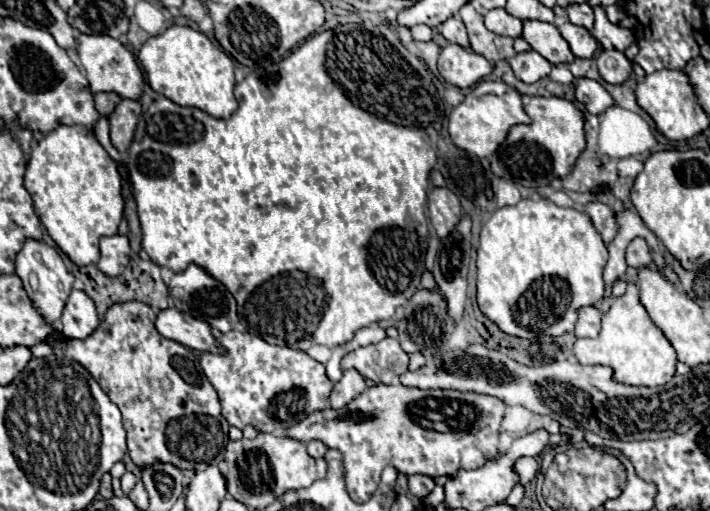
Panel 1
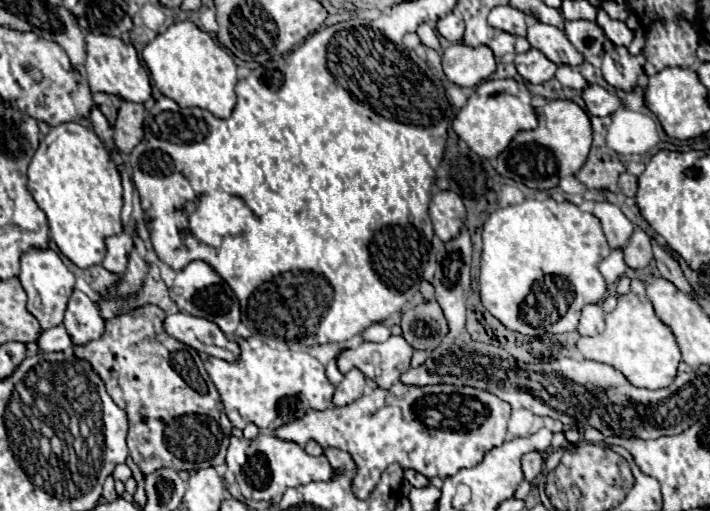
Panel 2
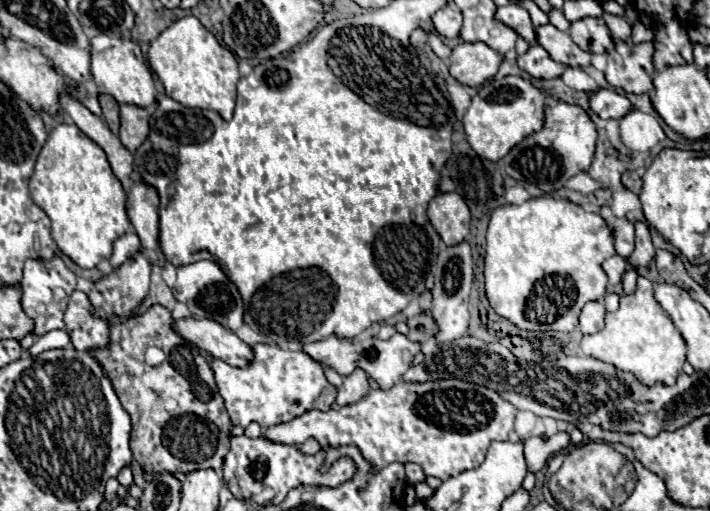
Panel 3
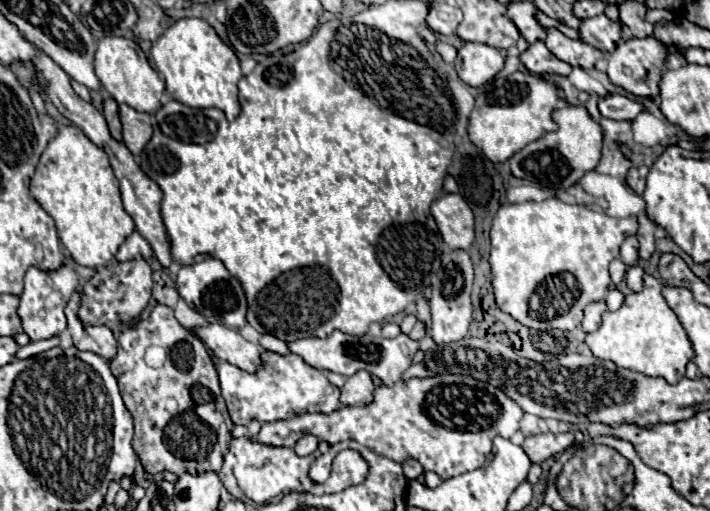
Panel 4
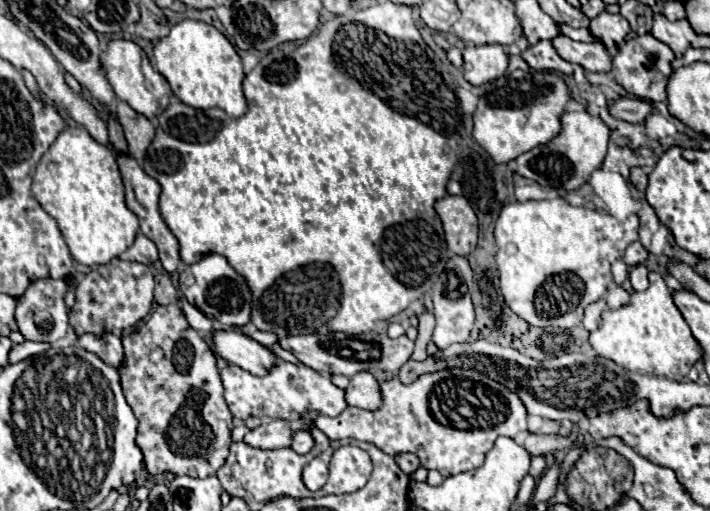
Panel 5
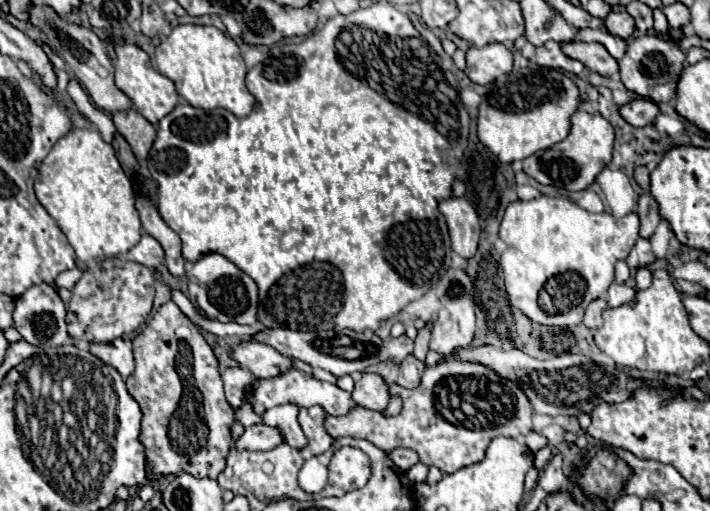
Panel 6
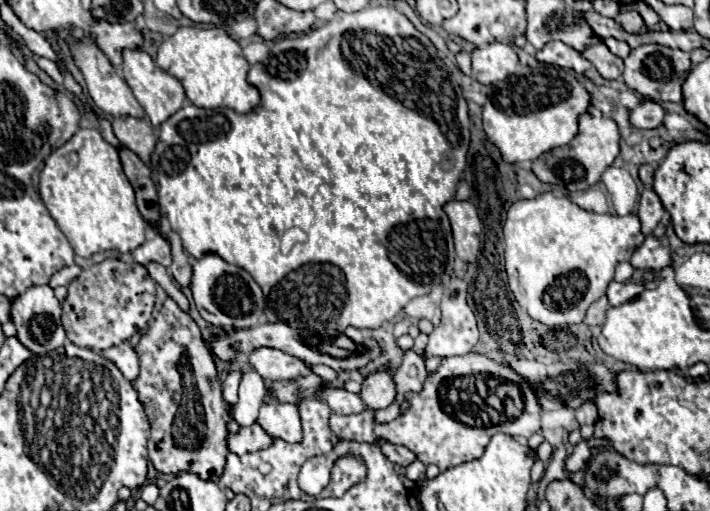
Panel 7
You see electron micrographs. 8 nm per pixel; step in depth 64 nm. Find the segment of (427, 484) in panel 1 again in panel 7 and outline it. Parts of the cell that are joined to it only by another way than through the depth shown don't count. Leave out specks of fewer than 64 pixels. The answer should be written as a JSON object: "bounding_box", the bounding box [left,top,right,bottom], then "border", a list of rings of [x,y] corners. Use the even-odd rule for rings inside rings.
{"bounding_box":[376,438,416,466],"border":[[[380,438],[376,444],[378,444],[378,448],[382,450],[382,454],[384,454],[388,460],[396,462],[396,464],[404,464],[404,466],[408,466],[408,464],[416,458],[412,452],[408,452],[408,448],[404,448],[404,446],[396,446],[396,444],[390,444],[390,442],[382,440],[382,438]]]}

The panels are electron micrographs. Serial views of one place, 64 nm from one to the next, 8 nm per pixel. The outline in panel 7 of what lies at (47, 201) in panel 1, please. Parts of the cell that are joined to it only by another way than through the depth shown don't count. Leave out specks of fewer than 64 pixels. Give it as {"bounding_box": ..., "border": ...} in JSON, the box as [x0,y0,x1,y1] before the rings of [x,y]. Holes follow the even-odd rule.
{"bounding_box":[40,128,146,258],"border":[[[80,128],[72,140],[50,154],[40,174],[40,196],[74,252],[82,258],[104,250],[134,252],[146,240],[146,224],[136,208],[134,188],[122,170],[118,150],[96,128]]]}

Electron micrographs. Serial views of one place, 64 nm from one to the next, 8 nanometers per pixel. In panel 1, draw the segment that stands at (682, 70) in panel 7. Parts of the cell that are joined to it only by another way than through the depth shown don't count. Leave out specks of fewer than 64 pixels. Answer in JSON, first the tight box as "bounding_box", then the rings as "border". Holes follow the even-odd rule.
{"bounding_box":[598,48,632,84],"border":[[[616,48],[604,50],[598,56],[598,64],[600,64],[600,76],[608,84],[624,84],[632,76],[632,62],[626,58],[624,52]]]}

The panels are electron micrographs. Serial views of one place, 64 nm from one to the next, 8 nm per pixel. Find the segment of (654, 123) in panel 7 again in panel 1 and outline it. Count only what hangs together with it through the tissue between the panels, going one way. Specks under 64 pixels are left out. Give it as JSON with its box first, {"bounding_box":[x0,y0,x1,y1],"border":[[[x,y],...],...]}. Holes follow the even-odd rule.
{"bounding_box":[576,78,614,114],"border":[[[578,78],[576,98],[586,106],[590,114],[602,114],[606,108],[614,106],[614,98],[596,80],[588,78]]]}

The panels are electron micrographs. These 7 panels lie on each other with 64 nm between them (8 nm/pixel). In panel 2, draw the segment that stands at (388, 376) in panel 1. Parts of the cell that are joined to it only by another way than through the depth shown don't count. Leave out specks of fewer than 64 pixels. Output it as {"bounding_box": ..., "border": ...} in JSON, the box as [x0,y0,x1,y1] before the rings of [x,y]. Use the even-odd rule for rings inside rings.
{"bounding_box":[336,336,414,388],"border":[[[390,336],[386,342],[364,342],[358,348],[346,348],[336,356],[342,374],[358,368],[380,388],[390,388],[400,374],[410,368],[414,348],[402,336]]]}

